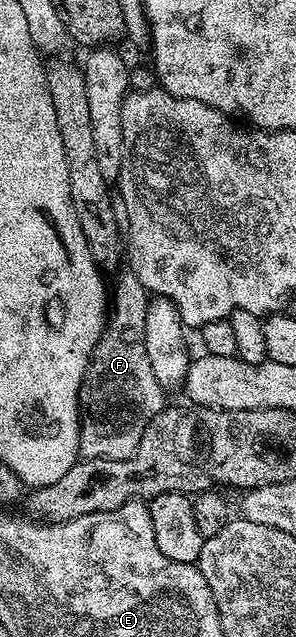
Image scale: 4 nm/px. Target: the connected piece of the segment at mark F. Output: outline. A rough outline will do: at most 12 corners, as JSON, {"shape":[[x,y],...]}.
{"shape":[[114,272],[79,390],[83,459],[127,460],[167,405],[145,346],[150,294]]}

